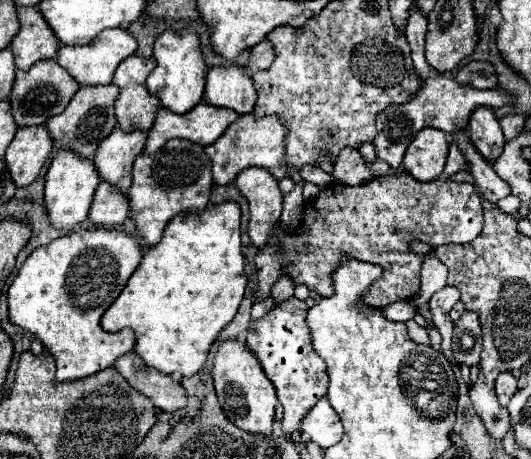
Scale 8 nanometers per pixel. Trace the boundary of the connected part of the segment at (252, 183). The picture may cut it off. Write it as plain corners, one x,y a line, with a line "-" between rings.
261,168
243,170
235,178
235,184
249,202
249,236
257,248
263,248
269,234
273,232
275,220
281,216
283,192
279,190
277,180

